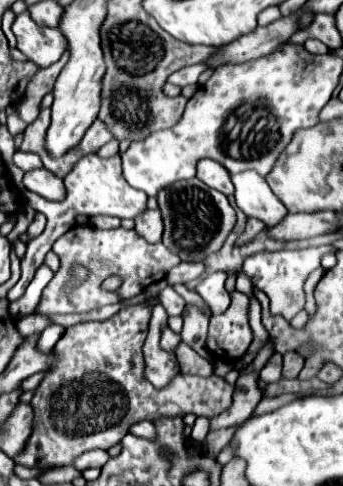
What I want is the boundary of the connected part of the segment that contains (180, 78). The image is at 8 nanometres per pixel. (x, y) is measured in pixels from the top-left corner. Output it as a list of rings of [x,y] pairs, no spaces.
[[[205,64],[185,66],[185,68],[177,70],[177,72],[173,72],[173,76],[169,76],[169,78],[167,78],[167,82],[171,82],[171,84],[175,84],[175,86],[185,88],[185,86],[189,86],[189,84],[195,84],[195,82],[197,82],[197,78],[199,78],[199,74],[201,74],[203,70],[205,70]]]

